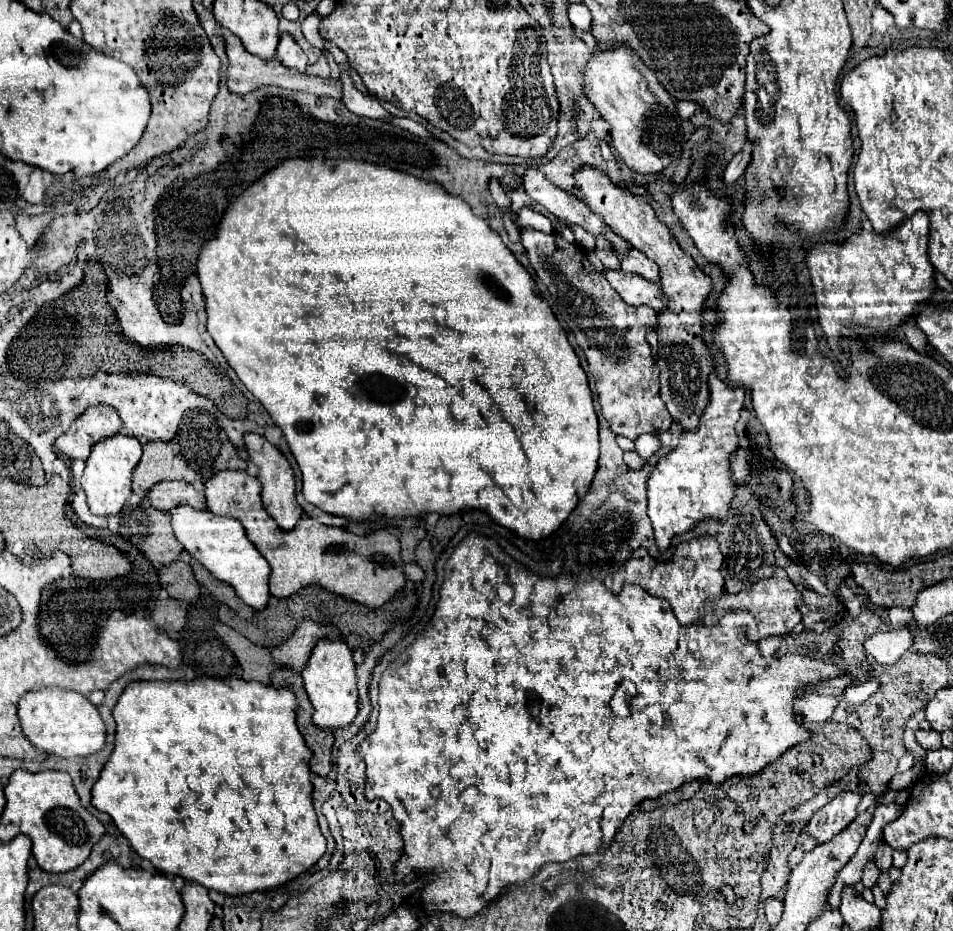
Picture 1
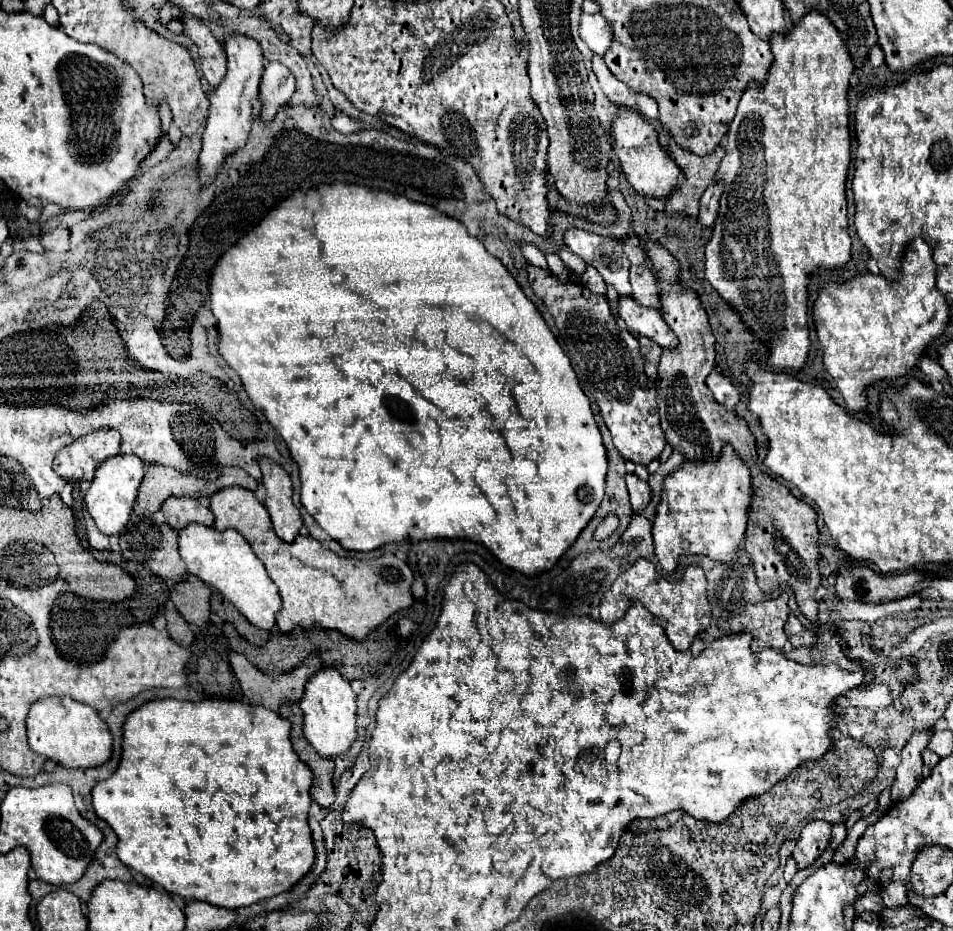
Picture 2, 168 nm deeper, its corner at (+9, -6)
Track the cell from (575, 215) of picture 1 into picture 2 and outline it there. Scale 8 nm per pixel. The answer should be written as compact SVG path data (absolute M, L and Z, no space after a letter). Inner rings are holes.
M569 228L565 232L565 244L571 252L581 256L589 266L593 266L605 284L613 286L619 298L633 298L629 286L629 266L623 252L623 242L615 238L605 238L587 230Z

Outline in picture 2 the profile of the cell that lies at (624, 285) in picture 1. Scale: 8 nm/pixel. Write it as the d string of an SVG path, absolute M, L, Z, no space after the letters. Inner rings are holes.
M621 298L619 300L619 316L627 324L629 332L647 336L661 348L677 346L677 336L671 332L671 328L665 324L663 316L655 308L645 308L645 306L639 306L631 298Z

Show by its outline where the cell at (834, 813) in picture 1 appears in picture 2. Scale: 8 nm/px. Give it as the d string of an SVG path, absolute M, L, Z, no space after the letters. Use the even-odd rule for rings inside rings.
M813 820L803 828L801 838L797 840L797 846L793 850L797 870L805 870L807 866L815 864L815 860L823 854L831 840L831 828L833 826L823 820Z

